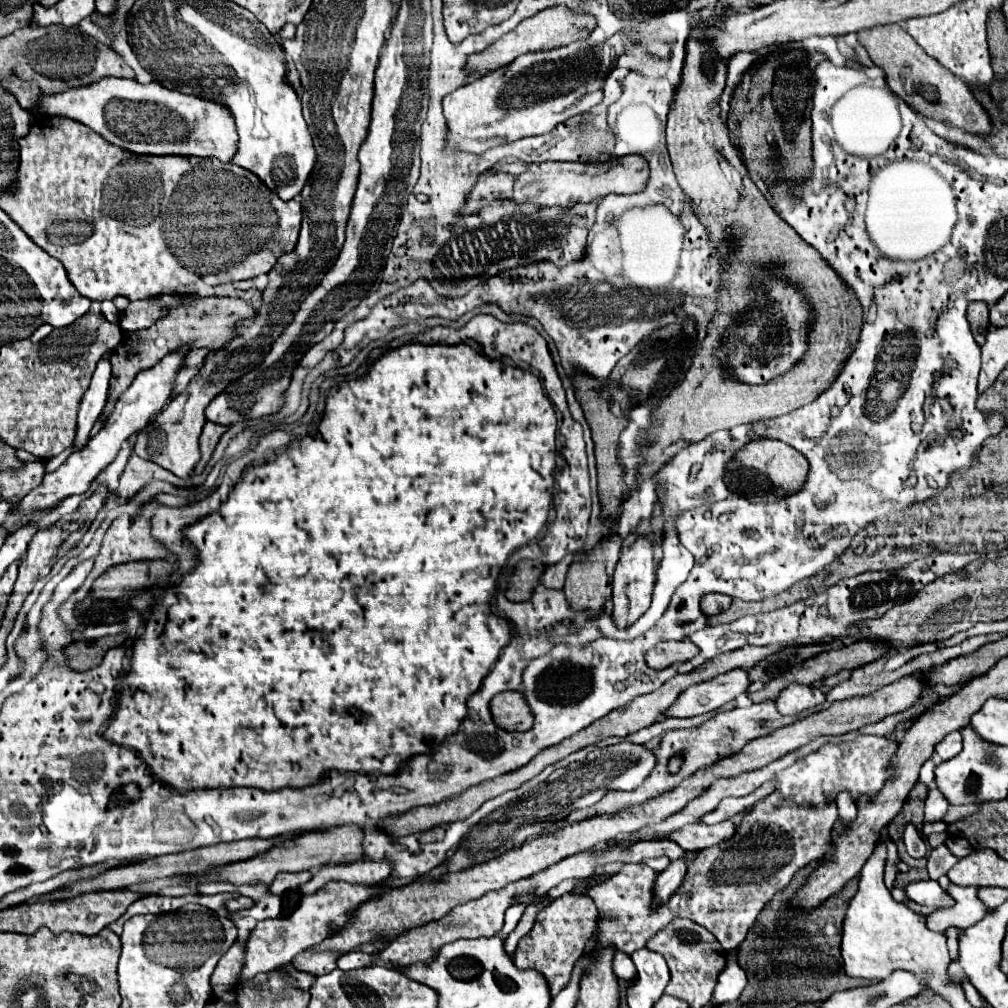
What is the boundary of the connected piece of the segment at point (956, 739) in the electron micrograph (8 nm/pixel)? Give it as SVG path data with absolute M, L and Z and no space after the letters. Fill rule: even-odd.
M953 731L953 733L949 733L949 735L935 747L935 753L937 753L943 761L947 761L947 759L959 755L961 749L963 749L963 747L961 747L961 733L959 733L959 731Z

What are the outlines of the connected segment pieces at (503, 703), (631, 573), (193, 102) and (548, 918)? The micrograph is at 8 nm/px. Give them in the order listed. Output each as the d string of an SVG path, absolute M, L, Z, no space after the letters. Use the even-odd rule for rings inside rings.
M505 691L491 701L491 713L495 723L505 731L529 731L533 727L533 713L521 691Z
M637 539L627 553L621 555L613 575L613 621L619 629L633 625L651 605L651 593L655 585L655 547L651 541Z
M105 77L85 87L43 95L39 105L29 113L31 117L69 117L95 129L105 141L131 153L217 157L219 161L229 163L237 151L231 111L195 95L169 91L157 81L141 85L135 79Z
M565 893L559 899L553 901L553 905L545 907L535 921L535 927L531 929L529 935L525 935L517 951L513 955L515 965L521 969L537 969L545 975L545 979L551 983L551 995L557 995L565 985L571 975L571 967L579 955L585 953L585 947L589 939L595 935L595 923L597 923L597 907L587 899L587 895L577 895L577 893Z

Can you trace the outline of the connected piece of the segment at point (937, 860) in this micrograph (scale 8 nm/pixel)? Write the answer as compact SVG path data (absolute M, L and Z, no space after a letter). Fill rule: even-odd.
M939 845L935 847L933 851L929 853L927 857L927 871L929 871L929 877L933 881L937 881L941 875L945 875L959 859L955 855L951 855L951 851L945 847L945 845Z

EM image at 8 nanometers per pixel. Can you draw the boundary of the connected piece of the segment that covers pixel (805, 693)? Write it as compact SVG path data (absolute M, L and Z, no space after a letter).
M789 685L779 697L777 697L777 709L781 715L799 715L801 711L809 707L817 707L825 703L825 695L807 685Z

